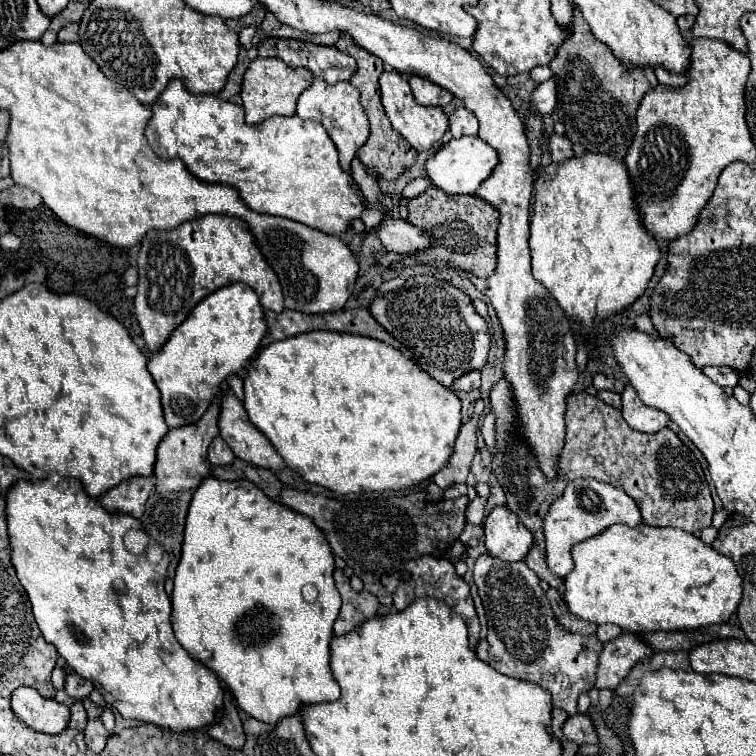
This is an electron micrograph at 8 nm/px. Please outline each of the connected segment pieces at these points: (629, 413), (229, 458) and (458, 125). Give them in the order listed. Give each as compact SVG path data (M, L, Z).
M626 385L622 391L622 417L632 429L642 433L656 433L664 429L670 421L664 411L646 407L630 385Z
M212 441L212 467L218 467L218 465L228 465L234 461L234 453L232 449L226 445L226 441Z
M458 107L454 113L450 113L450 133L454 137L464 135L476 135L478 133L478 121L472 117L472 113L464 107Z

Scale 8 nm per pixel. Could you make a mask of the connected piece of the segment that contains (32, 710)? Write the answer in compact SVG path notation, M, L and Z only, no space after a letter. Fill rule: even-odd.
M18 687L10 703L16 717L40 733L62 733L70 721L70 709L66 705L42 697L32 687Z

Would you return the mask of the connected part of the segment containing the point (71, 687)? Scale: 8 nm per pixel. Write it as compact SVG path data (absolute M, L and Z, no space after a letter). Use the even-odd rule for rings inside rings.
M70 673L70 675L66 677L66 693L68 693L70 697L74 697L74 699L84 699L84 697L88 697L92 691L94 691L92 681L80 677L78 673Z

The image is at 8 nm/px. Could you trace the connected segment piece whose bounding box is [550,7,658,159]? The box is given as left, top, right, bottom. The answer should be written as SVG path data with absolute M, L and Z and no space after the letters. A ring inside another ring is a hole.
M574 7L572 29L572 35L562 43L558 55L550 63L558 85L558 119L564 123L566 135L574 143L582 143L588 151L622 159L636 133L636 109L644 93L658 85L658 79L652 67L628 69L616 61L608 45L592 35L578 7Z

